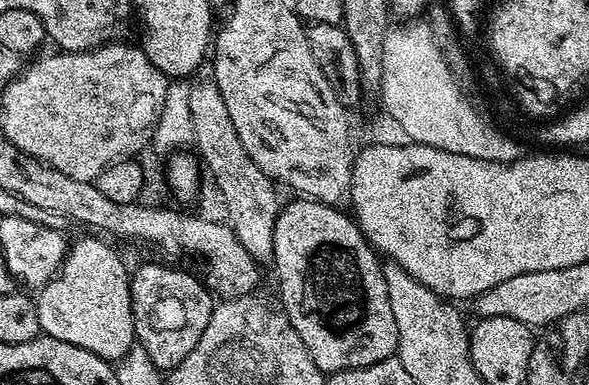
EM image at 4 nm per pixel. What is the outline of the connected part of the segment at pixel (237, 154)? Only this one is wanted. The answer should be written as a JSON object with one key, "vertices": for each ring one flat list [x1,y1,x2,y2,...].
{"vertices":[[203,63,190,78,189,102,193,122,193,145,202,166,209,173,223,199,228,224,236,233,239,243,246,248,258,264,272,262,274,251,274,227,280,213,281,199,275,189,276,184,270,180,239,140,228,114,227,103,220,94,216,82,214,67]]}

